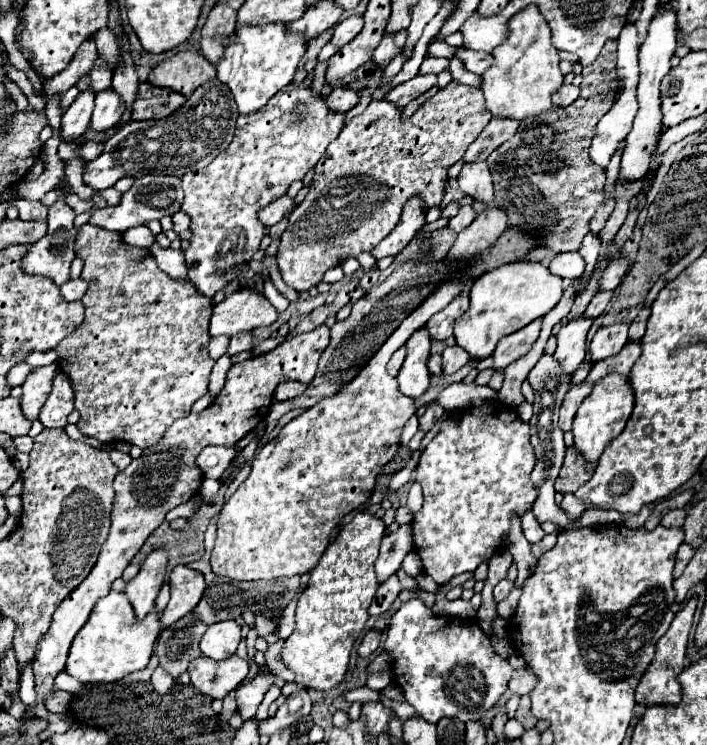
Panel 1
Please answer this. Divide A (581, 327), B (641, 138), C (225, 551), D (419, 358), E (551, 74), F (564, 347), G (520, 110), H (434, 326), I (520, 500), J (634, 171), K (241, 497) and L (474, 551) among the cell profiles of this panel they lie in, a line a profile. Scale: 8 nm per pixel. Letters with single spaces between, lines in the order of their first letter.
A F
B J
C K
D
E G
H
I L

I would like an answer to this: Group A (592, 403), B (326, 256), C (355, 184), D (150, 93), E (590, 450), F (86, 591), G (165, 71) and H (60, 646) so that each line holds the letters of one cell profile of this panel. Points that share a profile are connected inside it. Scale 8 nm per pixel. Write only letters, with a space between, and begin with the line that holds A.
A E
B C
D
F H
G

